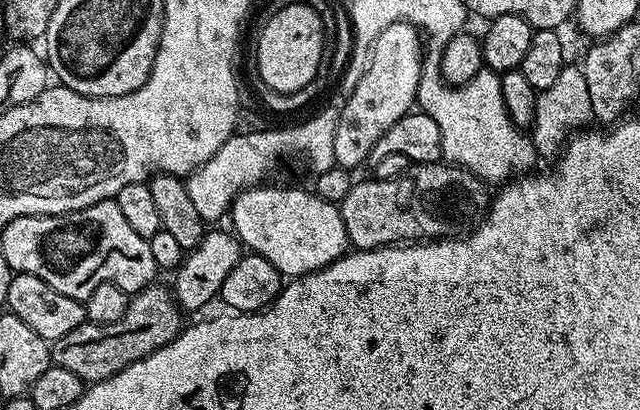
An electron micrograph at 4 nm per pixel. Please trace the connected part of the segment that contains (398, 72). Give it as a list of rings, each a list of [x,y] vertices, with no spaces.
[[[397,21],[376,35],[356,87],[345,98],[342,109],[337,110],[336,139],[332,143],[336,150],[334,164],[337,168],[357,171],[362,164],[365,166],[372,147],[380,143],[384,131],[415,108],[423,56],[424,38],[412,23]]]

